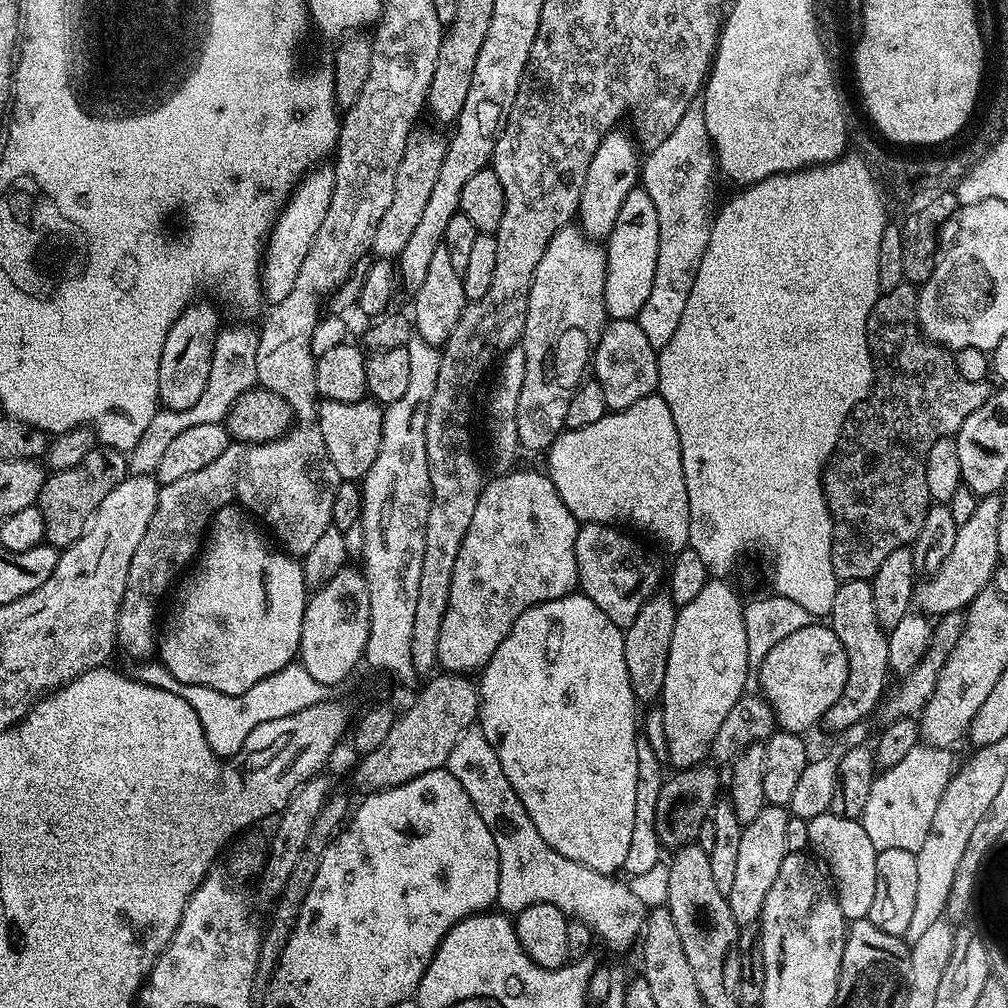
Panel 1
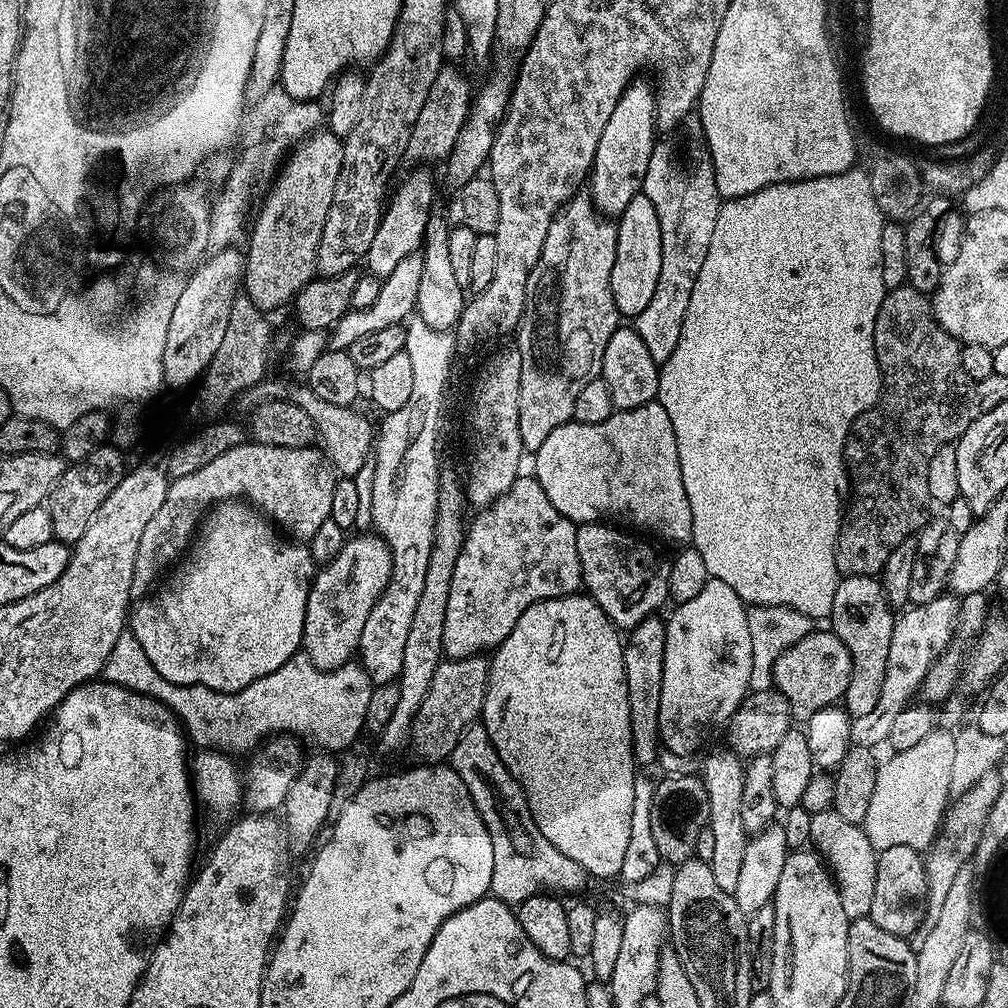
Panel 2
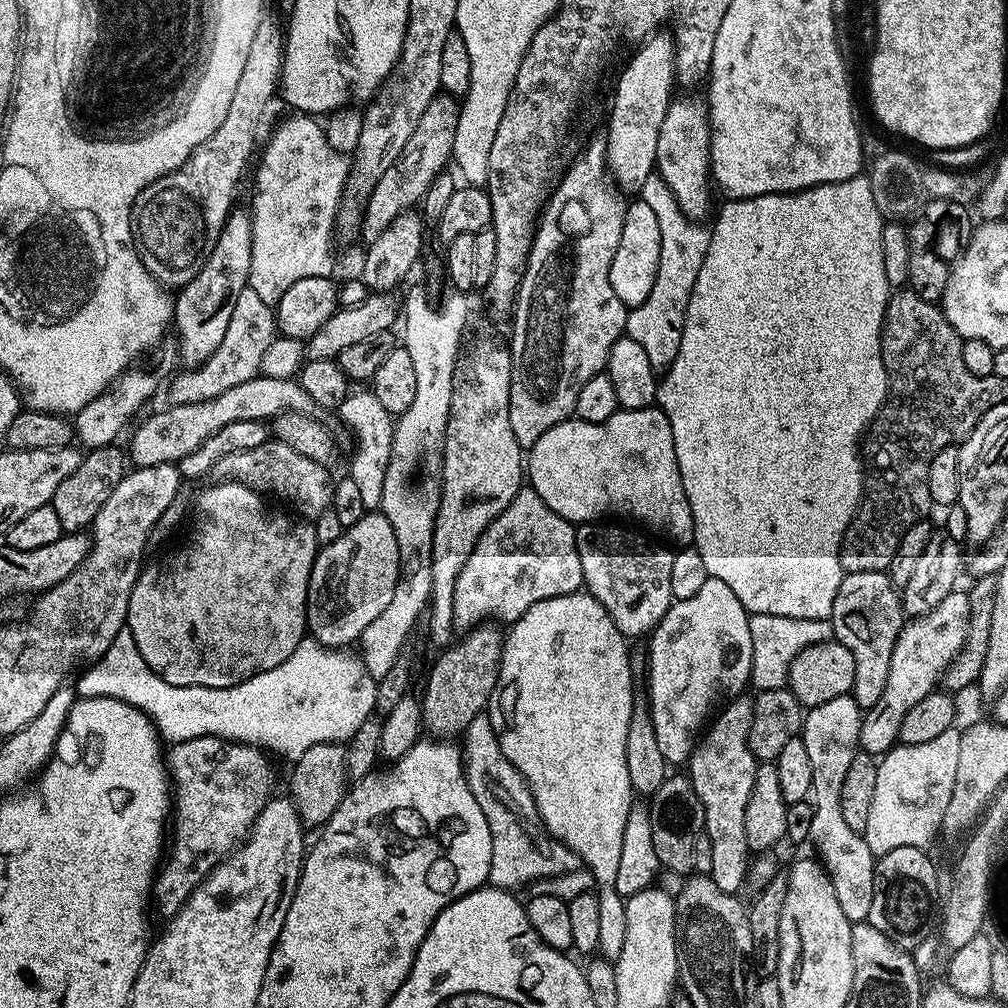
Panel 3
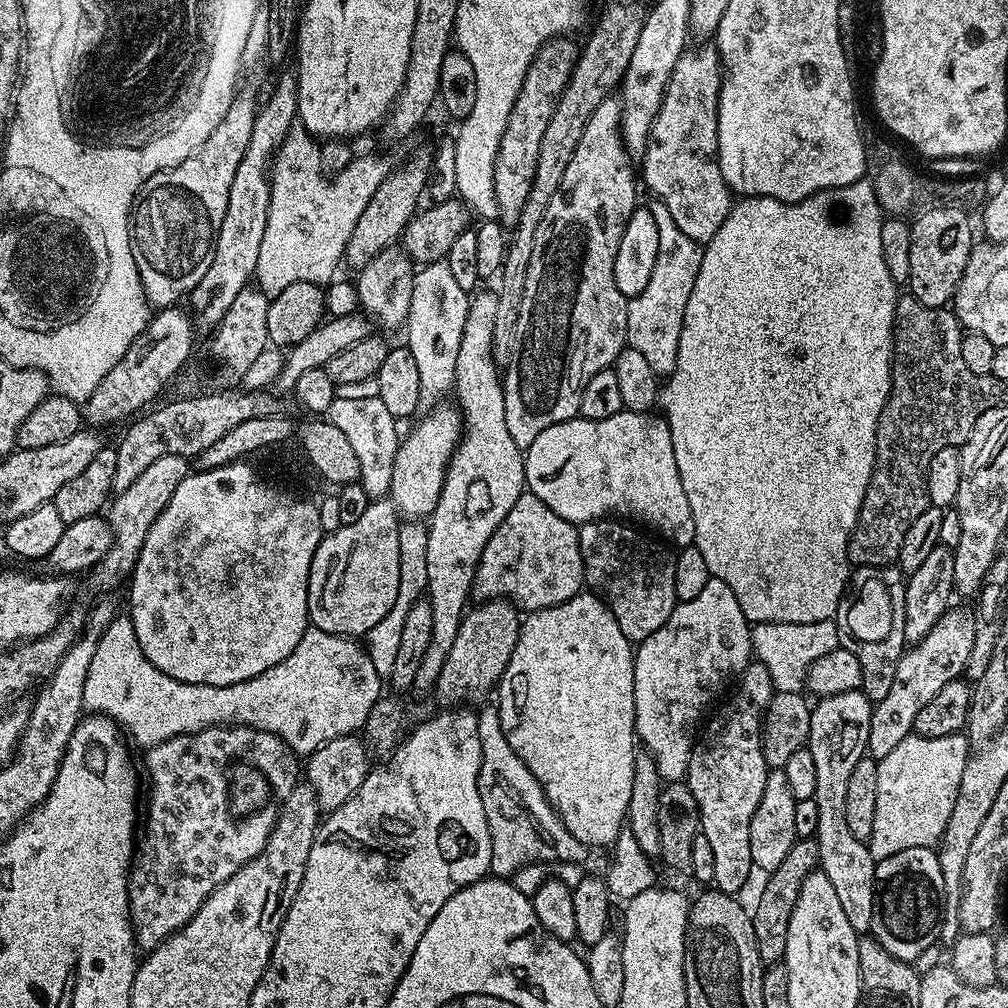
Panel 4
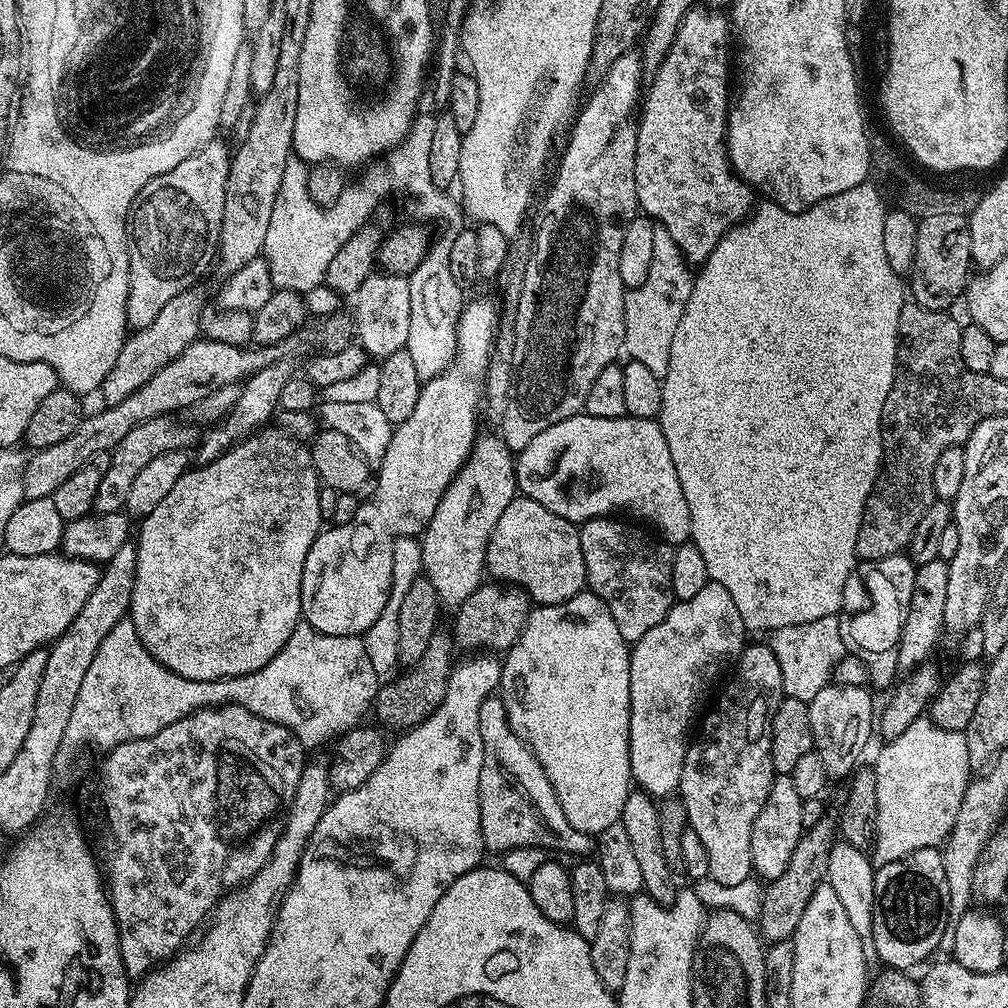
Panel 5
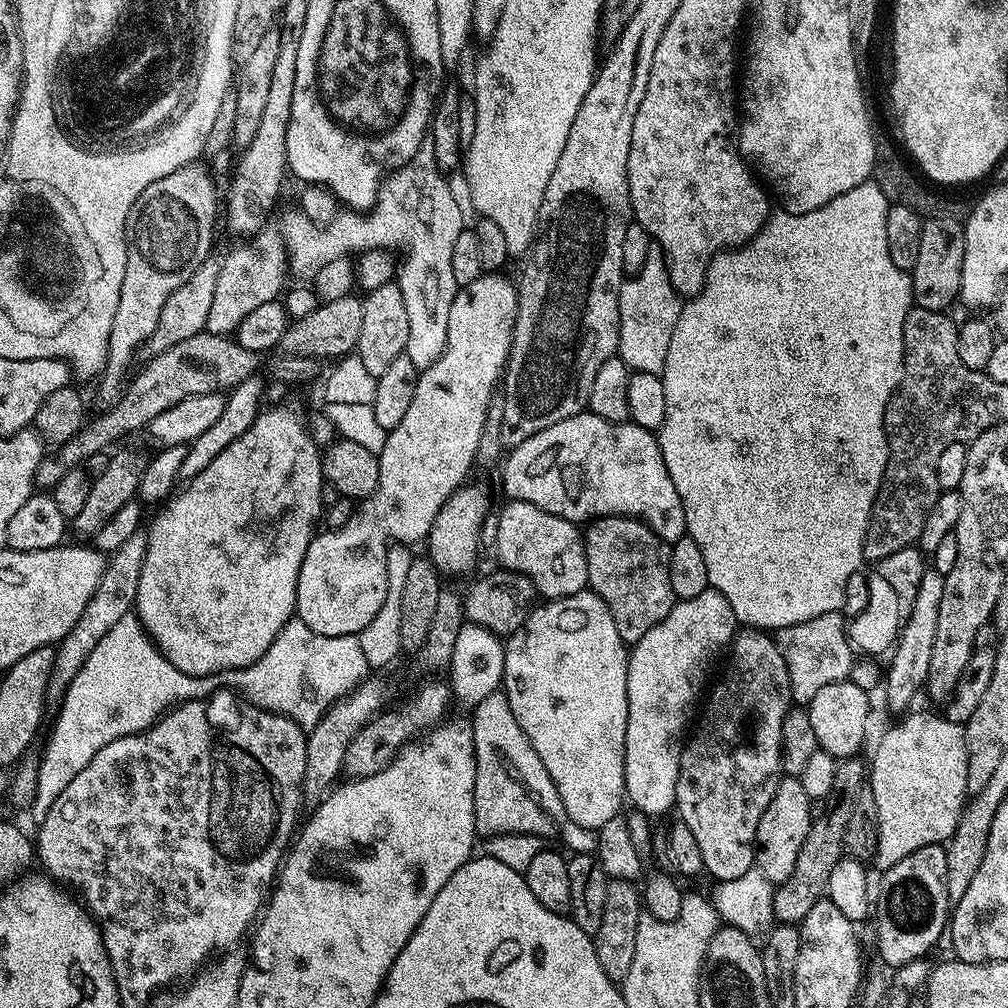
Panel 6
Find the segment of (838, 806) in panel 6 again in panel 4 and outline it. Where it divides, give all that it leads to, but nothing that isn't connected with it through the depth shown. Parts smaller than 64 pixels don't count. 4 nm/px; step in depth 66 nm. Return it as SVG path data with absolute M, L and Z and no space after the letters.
M815 839L797 840L796 844L782 858L782 866L773 872L767 873L764 889L761 890L755 906L752 906L751 918L754 926L754 936L758 942L760 957L765 963L779 963L785 954L786 935L789 929L790 914L794 903L802 890L802 882L810 873L817 871L820 863L819 846Z

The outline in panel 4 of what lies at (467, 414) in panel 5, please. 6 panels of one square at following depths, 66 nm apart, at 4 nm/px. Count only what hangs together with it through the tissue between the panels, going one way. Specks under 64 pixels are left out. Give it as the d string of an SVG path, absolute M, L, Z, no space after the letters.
M448 402L429 407L432 409L415 421L417 424L409 430L408 437L405 435L399 441L397 456L394 458L393 477L390 478L386 495L388 508L392 508L392 520L407 518L416 522L421 518L428 518L438 502L448 463L461 438L460 409L451 403L444 403Z

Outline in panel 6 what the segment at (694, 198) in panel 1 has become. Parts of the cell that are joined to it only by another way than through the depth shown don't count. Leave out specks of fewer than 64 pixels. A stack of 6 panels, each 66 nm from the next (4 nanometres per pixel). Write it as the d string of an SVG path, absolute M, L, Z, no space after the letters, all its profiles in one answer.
M649 255L648 261L640 267L639 273L625 279L620 286L618 310L620 311L620 347L618 355L632 372L645 372L660 376L666 366L666 350L670 350L670 334L678 326L678 314L682 307L681 297L668 283L668 268L664 265L663 255Z

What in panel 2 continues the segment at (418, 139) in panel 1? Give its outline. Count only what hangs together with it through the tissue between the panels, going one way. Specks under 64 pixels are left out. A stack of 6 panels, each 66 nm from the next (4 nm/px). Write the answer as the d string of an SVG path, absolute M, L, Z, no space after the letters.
M424 166L417 167L404 181L400 184L400 189L395 189L391 195L390 201L384 209L384 214L378 222L378 230L374 230L374 239L370 242L370 250L366 257L367 271L377 278L383 278L392 273L398 266L398 262L402 262L402 258L406 258L410 253L417 252L421 249L424 242L424 231L426 230L426 222L430 218L432 209L437 203L436 192L432 189L432 176L428 173L429 169Z

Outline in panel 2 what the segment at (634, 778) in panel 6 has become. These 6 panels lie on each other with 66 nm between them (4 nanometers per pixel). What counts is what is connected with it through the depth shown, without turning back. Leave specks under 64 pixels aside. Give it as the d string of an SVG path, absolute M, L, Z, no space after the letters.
M709 578L695 598L682 602L666 616L666 658L662 662L662 706L658 706L660 743L678 755L692 752L708 736L711 728L727 725L750 691L750 626L748 608L726 582Z

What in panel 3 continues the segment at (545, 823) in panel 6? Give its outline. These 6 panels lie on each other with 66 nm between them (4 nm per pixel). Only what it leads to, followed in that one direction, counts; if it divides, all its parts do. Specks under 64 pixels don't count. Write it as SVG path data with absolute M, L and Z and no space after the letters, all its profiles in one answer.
M486 714L476 716L474 722L470 722L468 729L462 733L463 740L462 759L466 782L478 806L482 806L482 814L486 814L492 835L488 875L491 887L520 890L520 887L523 889L538 879L564 875L581 867L578 854L574 854L574 850L567 848L546 830L527 782L522 774L518 774L510 758L502 754L494 726L490 726L490 718Z

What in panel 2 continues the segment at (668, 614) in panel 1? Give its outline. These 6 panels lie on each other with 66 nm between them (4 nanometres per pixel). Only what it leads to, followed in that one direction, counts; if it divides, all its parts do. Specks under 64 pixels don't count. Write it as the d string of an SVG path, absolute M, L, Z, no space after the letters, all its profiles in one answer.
M659 615L647 616L627 633L624 640L626 702L630 702L632 757L641 769L648 770L662 753L658 706L662 706L662 662L666 658L666 623Z

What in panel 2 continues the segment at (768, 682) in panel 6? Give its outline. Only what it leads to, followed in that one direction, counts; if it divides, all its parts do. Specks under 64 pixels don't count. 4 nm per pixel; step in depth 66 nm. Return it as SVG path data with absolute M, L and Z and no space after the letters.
M731 750L712 752L704 760L702 779L706 794L709 795L709 818L707 828L715 837L714 858L707 860L710 870L714 870L714 879L718 887L727 892L734 891L738 886L740 868L746 854L750 834L746 826L742 826L742 782L744 781L745 761Z

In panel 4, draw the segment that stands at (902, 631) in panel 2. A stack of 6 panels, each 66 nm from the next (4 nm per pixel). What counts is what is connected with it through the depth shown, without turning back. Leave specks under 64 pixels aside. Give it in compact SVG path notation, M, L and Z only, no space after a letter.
M949 607L934 624L934 630L905 651L898 662L890 692L873 707L867 740L867 753L873 759L886 757L899 742L911 735L918 711L922 710L946 683L959 679L965 673L970 651L974 646L975 613L970 608L956 607Z

